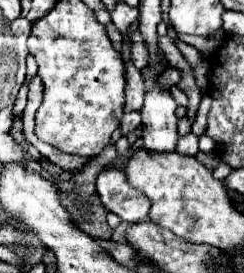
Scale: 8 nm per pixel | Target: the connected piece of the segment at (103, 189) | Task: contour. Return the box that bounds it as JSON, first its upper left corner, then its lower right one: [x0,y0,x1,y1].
[97,169,149,223]

